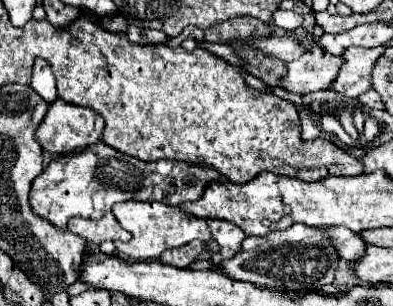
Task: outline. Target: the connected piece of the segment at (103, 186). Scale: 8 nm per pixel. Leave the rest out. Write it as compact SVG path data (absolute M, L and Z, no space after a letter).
M96 142L74 154L54 158L34 180L30 204L38 216L50 220L58 228L64 228L72 216L90 220L100 218L102 214L108 214L114 204L126 200L162 202L168 206L194 202L212 182L220 182L220 172L214 168L200 168L200 164L186 164L182 160L142 162L120 154L104 142Z

